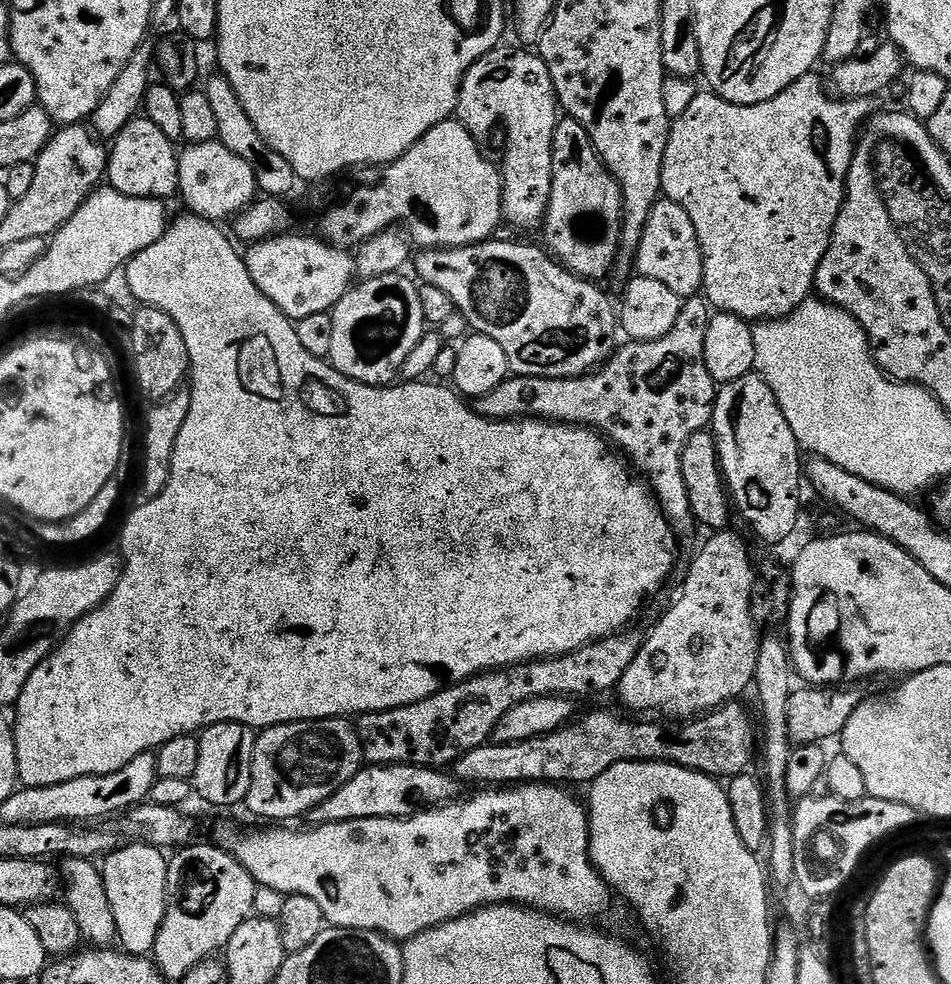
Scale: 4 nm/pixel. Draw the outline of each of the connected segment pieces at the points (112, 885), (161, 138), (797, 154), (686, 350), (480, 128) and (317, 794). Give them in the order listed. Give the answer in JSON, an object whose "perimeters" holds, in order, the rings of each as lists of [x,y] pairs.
{"perimeters":[[[[130,842],[103,857],[100,869],[103,874],[103,885],[106,886],[107,901],[110,902],[110,908],[114,913],[117,941],[121,949],[133,956],[149,955],[155,949],[158,930],[161,928],[162,918],[165,917],[165,892],[168,889],[167,855],[149,844]]],[[[137,116],[133,118],[111,141],[108,154],[107,170],[105,172],[105,177],[109,187],[112,187],[117,192],[122,193],[128,197],[157,198],[161,200],[168,200],[168,197],[170,196],[175,197],[179,191],[179,182],[177,178],[177,162],[179,160],[179,155],[177,149],[174,150],[174,148],[176,148],[175,143],[166,137],[166,134],[164,134],[162,130],[158,129],[158,126],[154,125],[154,122],[147,116]]],[[[816,74],[798,78],[793,84],[786,86],[782,94],[757,104],[727,104],[715,92],[700,90],[690,106],[686,106],[686,110],[671,121],[668,145],[662,162],[660,190],[667,199],[673,200],[678,206],[682,206],[682,210],[686,210],[686,214],[690,214],[690,222],[694,224],[694,234],[698,236],[698,246],[702,254],[702,292],[713,309],[729,312],[749,322],[778,320],[781,316],[789,316],[802,301],[813,295],[816,271],[830,246],[840,207],[844,205],[844,190],[848,187],[848,171],[852,165],[852,155],[856,153],[856,141],[874,112],[871,99],[849,100],[829,94],[826,88],[825,92]]],[[[699,295],[689,296],[680,305],[674,330],[670,330],[670,334],[660,340],[624,342],[621,348],[619,345],[595,370],[574,378],[513,375],[494,390],[490,390],[490,394],[475,397],[474,407],[478,415],[486,417],[487,420],[535,418],[558,424],[591,426],[599,430],[623,453],[627,463],[643,477],[652,489],[664,519],[671,524],[672,531],[677,537],[684,538],[694,529],[694,521],[690,512],[686,482],[682,478],[682,450],[694,433],[703,432],[711,425],[712,407],[718,391],[718,385],[710,378],[704,361],[704,338],[709,319],[709,305]]],[[[498,46],[494,51],[487,52],[482,59],[474,62],[474,66],[470,66],[460,87],[455,115],[478,142],[484,142],[492,128],[504,123],[504,164],[499,165],[500,175],[504,177],[500,211],[503,219],[507,223],[509,220],[516,228],[539,229],[548,209],[552,185],[552,143],[558,119],[556,91],[550,82],[546,62],[542,62],[535,51],[504,47]]],[[[347,719],[338,720],[303,720],[297,724],[279,724],[273,728],[265,728],[257,735],[256,745],[254,746],[254,758],[252,759],[252,773],[250,774],[250,790],[246,801],[246,808],[249,808],[256,816],[261,816],[264,822],[292,822],[295,816],[303,817],[305,814],[318,807],[323,800],[330,798],[339,784],[350,782],[354,774],[358,774],[362,765],[365,763],[364,751],[360,746],[360,738],[356,734],[355,727]]]]}

